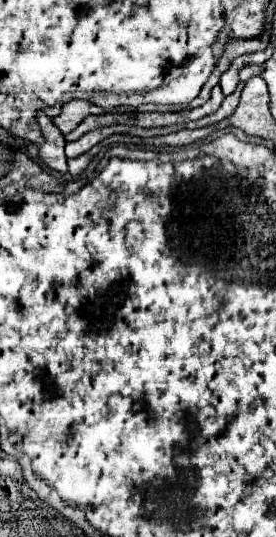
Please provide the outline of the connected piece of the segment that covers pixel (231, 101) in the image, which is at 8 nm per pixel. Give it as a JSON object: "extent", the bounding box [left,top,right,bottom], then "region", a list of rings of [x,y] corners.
{"extent":[182,83,242,129],"region":[[[242,83],[236,87],[236,91],[232,93],[232,95],[228,95],[224,101],[222,101],[222,105],[220,105],[220,109],[216,111],[216,113],[212,113],[212,115],[208,115],[208,117],[202,117],[202,119],[198,119],[198,121],[194,121],[194,123],[186,123],[186,125],[182,125],[182,127],[188,127],[188,129],[196,129],[196,127],[206,127],[206,125],[214,125],[214,123],[218,123],[218,121],[222,121],[222,119],[226,119],[226,117],[230,117],[232,113],[234,113],[234,109],[238,107],[238,101],[240,101],[240,93],[242,93]]]}

